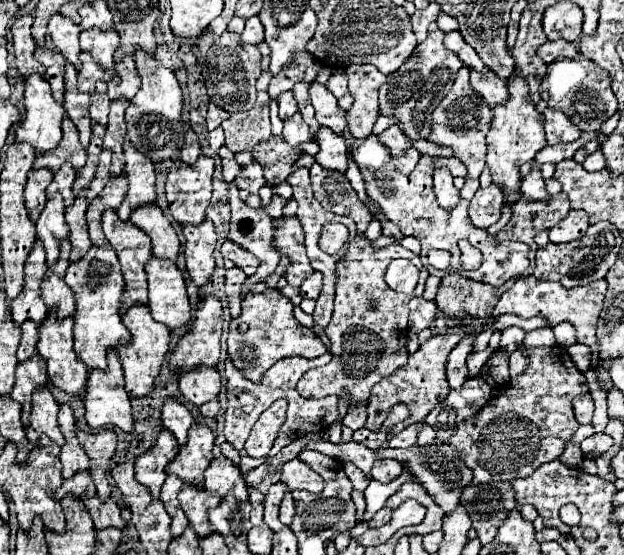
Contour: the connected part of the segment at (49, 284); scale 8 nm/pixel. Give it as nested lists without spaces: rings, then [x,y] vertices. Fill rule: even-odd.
[[[62,241],[60,245],[60,259],[56,263],[56,267],[48,269],[46,279],[42,283],[42,299],[48,305],[48,309],[56,307],[56,319],[64,319],[74,315],[76,307],[74,307],[74,295],[70,291],[70,287],[64,283],[64,273],[68,269],[68,257],[70,257],[70,241]]]

